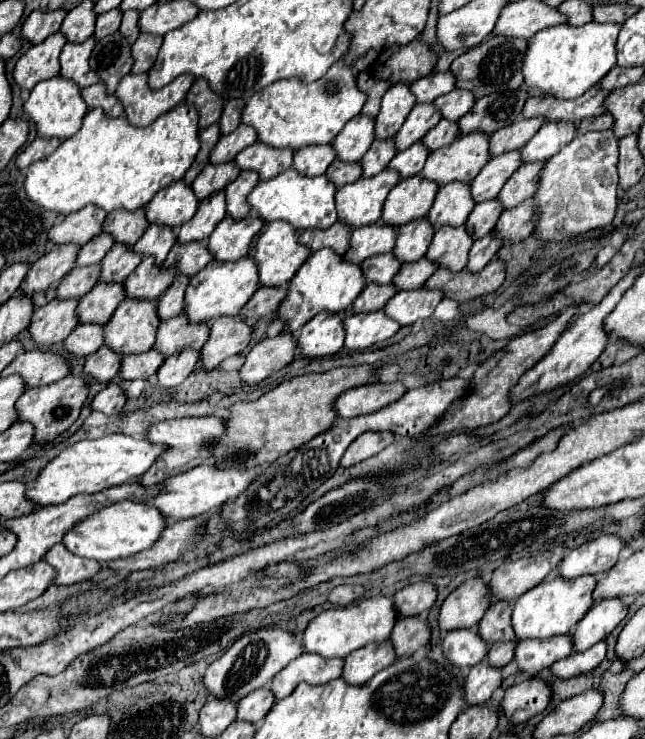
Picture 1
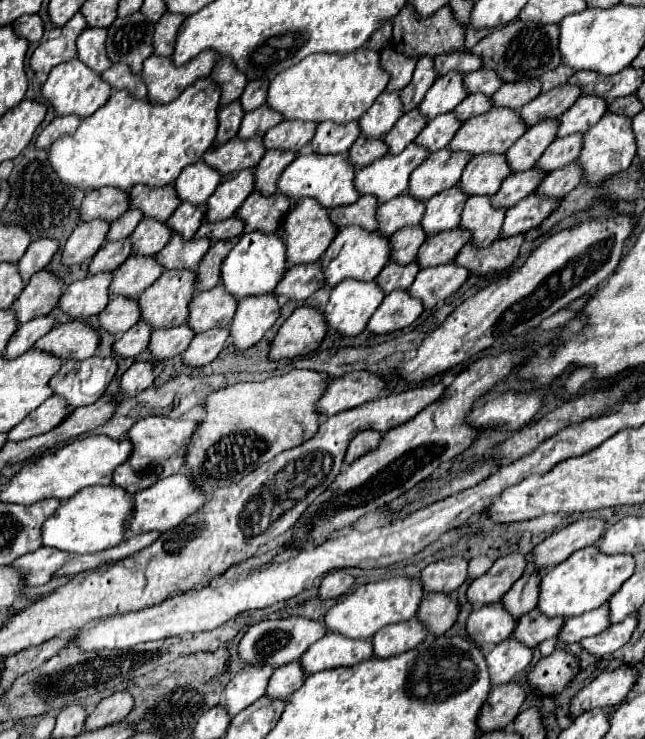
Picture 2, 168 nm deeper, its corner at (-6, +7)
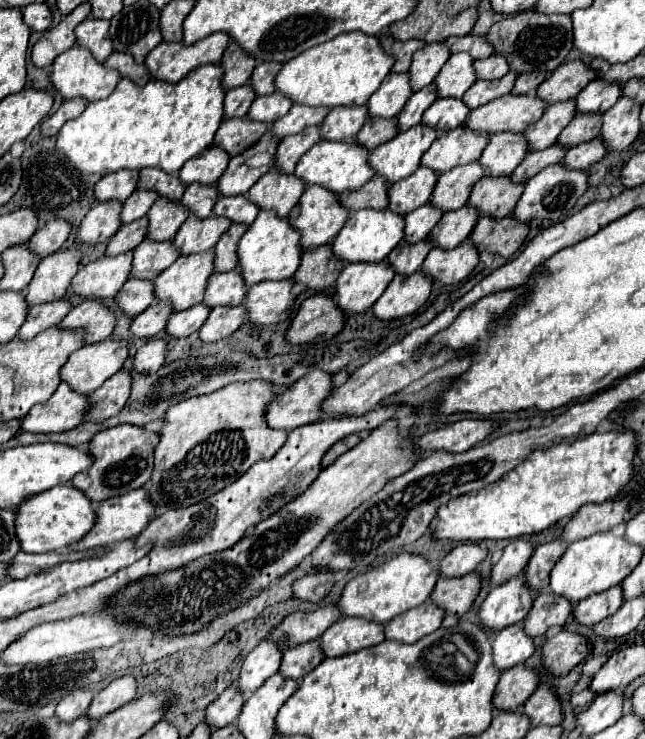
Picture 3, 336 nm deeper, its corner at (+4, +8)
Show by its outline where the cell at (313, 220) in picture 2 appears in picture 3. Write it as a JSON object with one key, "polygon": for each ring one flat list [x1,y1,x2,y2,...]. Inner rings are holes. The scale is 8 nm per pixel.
{"polygon":[[317,185,305,189,299,201,299,217,293,221,301,233,303,249,331,243,341,231,341,225,345,225,349,209,345,209,337,197,337,193,329,193]]}

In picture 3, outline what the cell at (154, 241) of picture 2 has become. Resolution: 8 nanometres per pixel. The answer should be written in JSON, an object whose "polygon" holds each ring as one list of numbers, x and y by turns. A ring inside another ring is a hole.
{"polygon":[[159,197,153,205,153,209,147,213,147,217,149,217,147,239,169,241,175,237,179,227,189,217,189,209,185,209,179,201]]}

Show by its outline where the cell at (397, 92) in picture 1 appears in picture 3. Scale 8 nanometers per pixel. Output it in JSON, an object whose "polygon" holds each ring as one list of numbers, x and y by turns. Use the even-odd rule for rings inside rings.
{"polygon":[[441,41,441,43,427,43,423,49,415,51,413,55,413,63,411,63,411,85,415,91,419,91,421,87,433,83,433,79,437,77,437,73,441,71,441,67,445,65,445,61,451,57,449,47]]}

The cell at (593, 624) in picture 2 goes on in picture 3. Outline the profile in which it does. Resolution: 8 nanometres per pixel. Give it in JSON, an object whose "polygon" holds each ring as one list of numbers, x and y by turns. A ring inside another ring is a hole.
{"polygon":[[615,585,613,589,595,593,593,597,579,601,573,609,573,615,581,625,593,625,613,615,621,605,623,605,623,589,621,585]]}

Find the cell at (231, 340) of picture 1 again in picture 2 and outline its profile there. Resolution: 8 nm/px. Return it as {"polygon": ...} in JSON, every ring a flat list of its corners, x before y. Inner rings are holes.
{"polygon":[[273,294,249,296,237,302,237,312,229,324,229,338,237,350,257,344,279,318,279,304]]}

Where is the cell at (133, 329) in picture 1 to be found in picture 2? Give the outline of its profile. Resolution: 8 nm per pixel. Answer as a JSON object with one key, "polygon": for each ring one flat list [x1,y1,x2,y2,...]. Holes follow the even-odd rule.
{"polygon":[[167,270,163,272,139,298,139,312,141,312,141,320,147,322,151,326,151,330,159,330,159,328,175,328,181,326,187,318,187,304,193,298,193,280,195,280,195,272,193,270]]}

